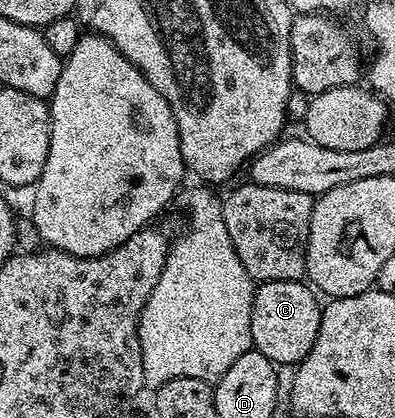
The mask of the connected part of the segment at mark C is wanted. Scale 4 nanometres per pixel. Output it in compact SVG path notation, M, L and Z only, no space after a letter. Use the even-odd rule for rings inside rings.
M304 280L260 282L254 288L251 307L252 348L278 367L300 365L315 347L315 335L319 335L323 305L317 299L318 294Z

